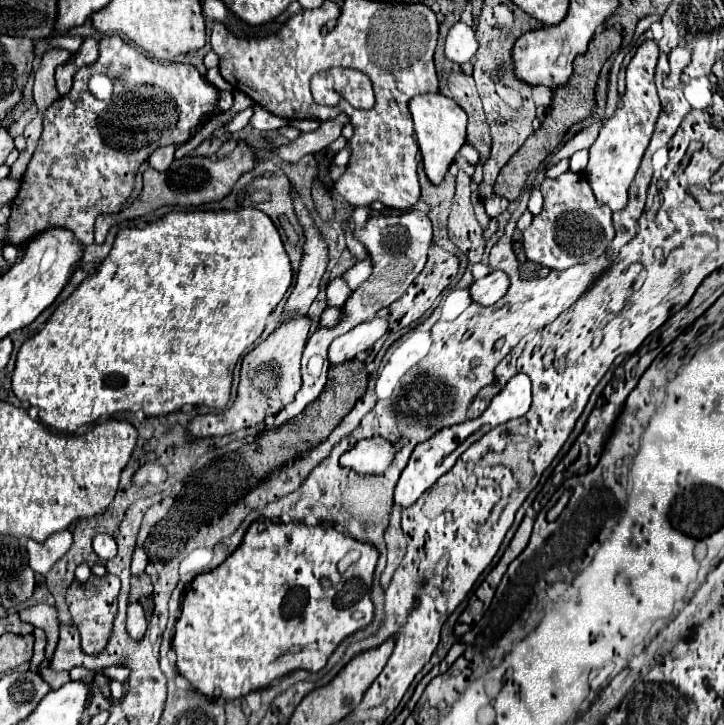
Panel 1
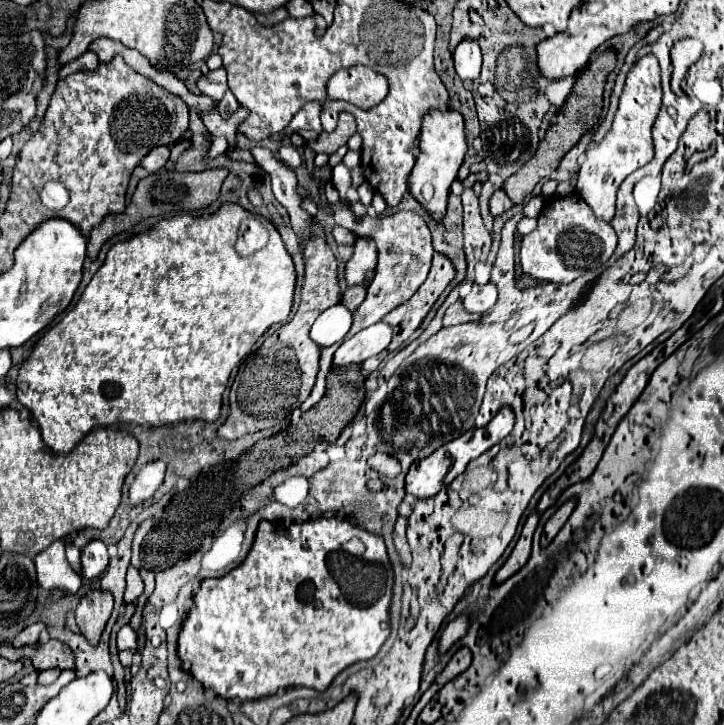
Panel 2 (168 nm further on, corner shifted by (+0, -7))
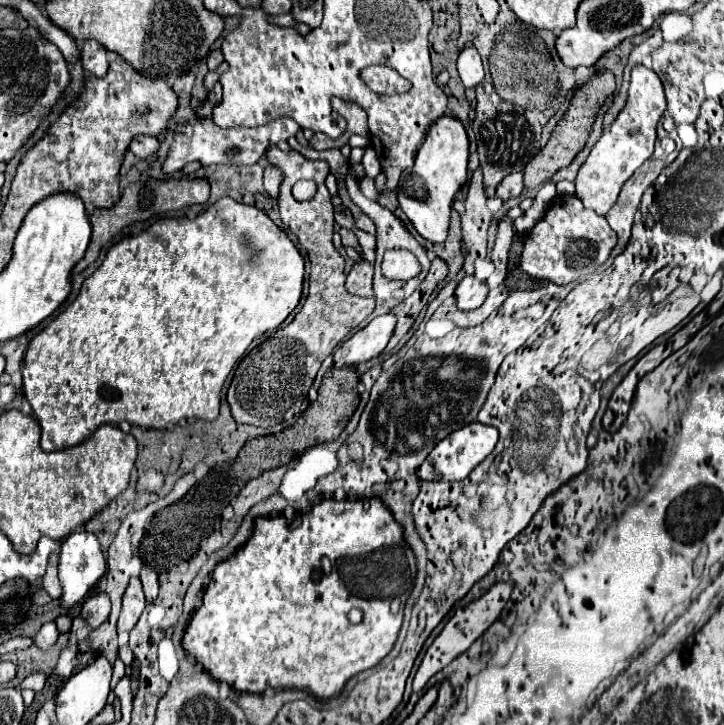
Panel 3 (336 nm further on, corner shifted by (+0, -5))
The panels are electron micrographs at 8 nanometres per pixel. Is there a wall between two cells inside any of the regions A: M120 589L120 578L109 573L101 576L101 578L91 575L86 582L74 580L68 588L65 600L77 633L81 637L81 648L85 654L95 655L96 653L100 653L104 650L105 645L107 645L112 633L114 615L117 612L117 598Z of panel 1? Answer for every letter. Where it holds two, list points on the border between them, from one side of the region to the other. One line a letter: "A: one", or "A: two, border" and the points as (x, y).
A: one

